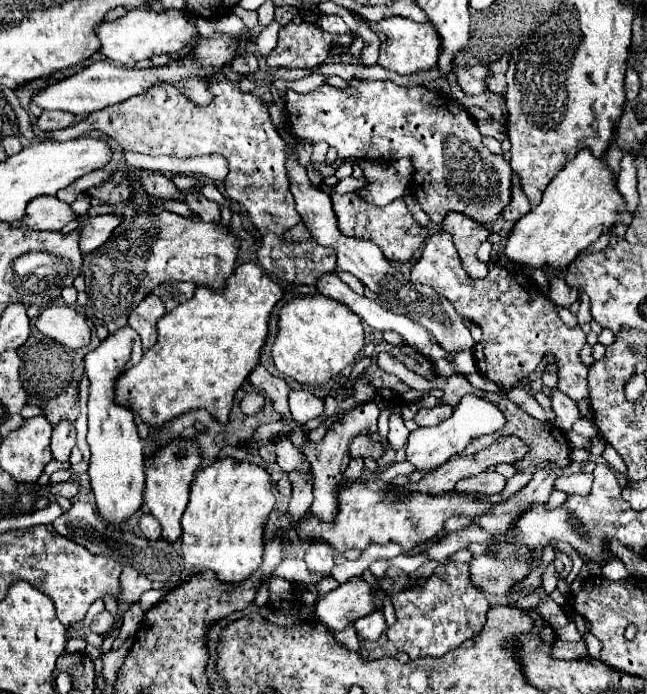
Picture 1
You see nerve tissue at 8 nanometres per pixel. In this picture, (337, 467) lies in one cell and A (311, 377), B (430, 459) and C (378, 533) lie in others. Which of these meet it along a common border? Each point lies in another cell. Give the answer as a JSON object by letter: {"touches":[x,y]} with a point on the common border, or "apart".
{"A":"apart","B":"apart","C":{"touches":[335,515]}}

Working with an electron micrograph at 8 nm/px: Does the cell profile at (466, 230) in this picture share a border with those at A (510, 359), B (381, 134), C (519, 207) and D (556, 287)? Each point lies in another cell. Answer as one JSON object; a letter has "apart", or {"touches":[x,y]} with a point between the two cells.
{"A":{"touches":[460,260]},"B":{"touches":[465,216]},"C":"apart","D":"apart"}

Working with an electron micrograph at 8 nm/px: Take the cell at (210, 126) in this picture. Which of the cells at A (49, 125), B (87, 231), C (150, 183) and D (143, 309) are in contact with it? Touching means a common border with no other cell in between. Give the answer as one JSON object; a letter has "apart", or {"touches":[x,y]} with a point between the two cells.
{"A":{"touches":[59,129]},"B":"apart","C":"apart","D":"apart"}

